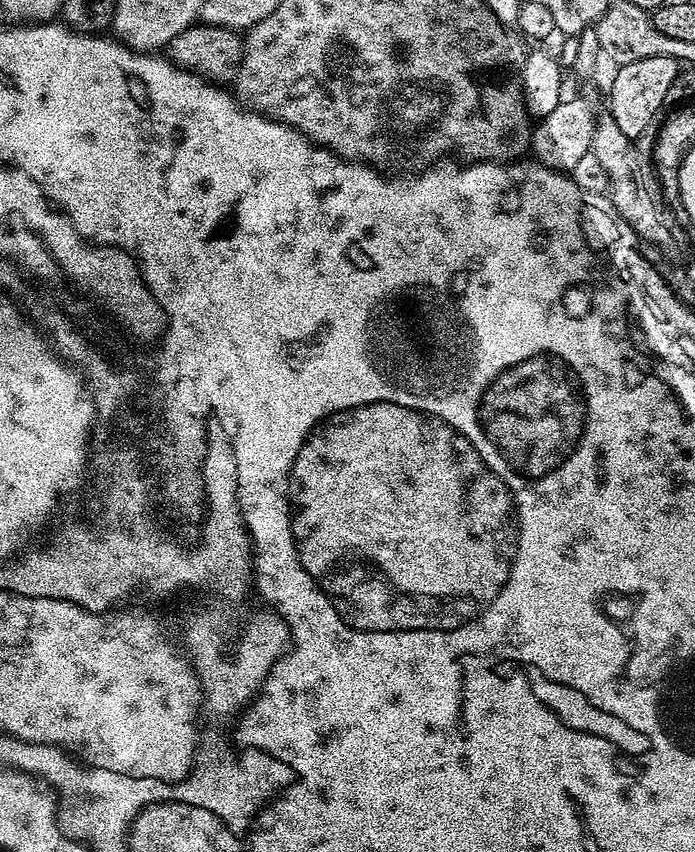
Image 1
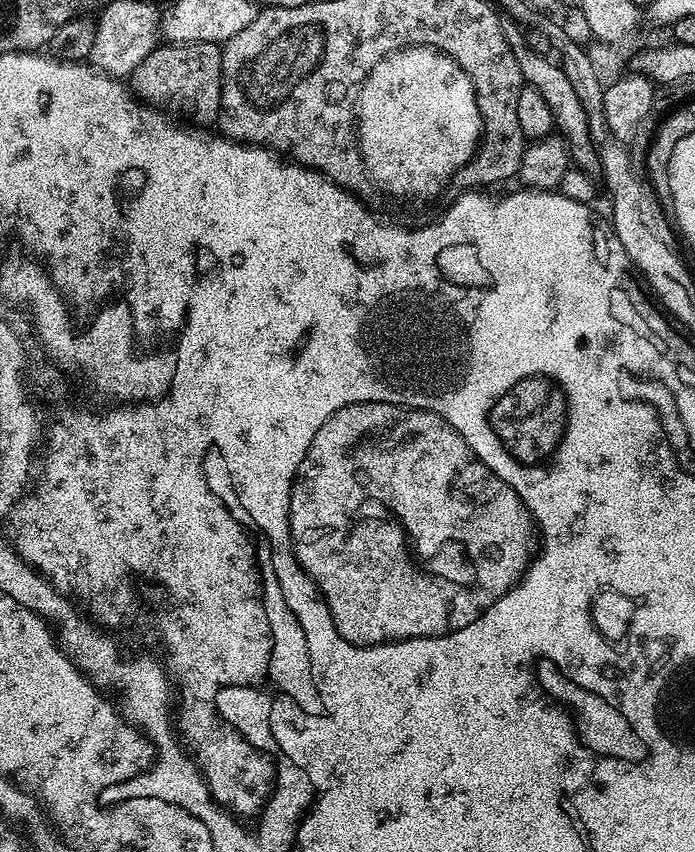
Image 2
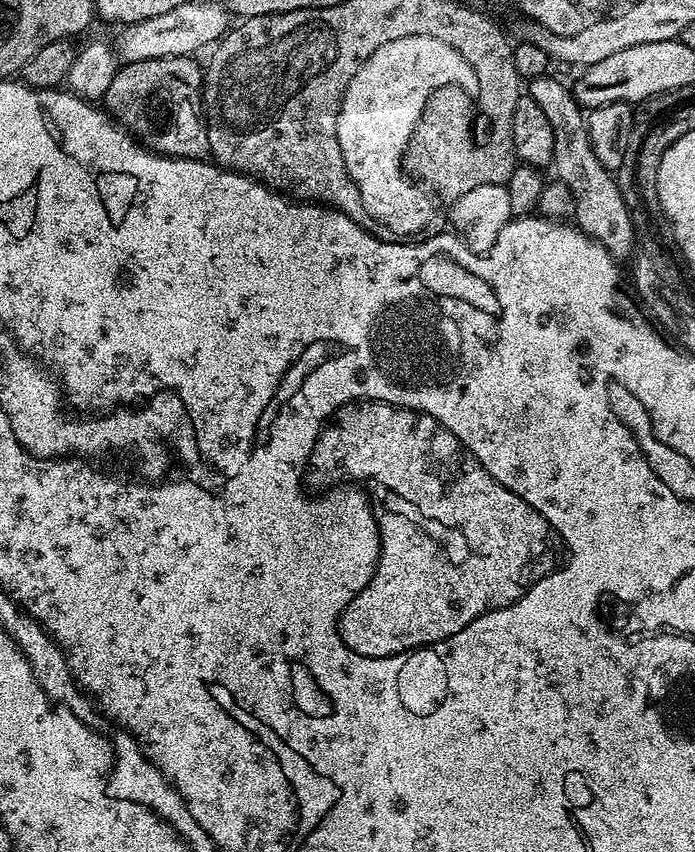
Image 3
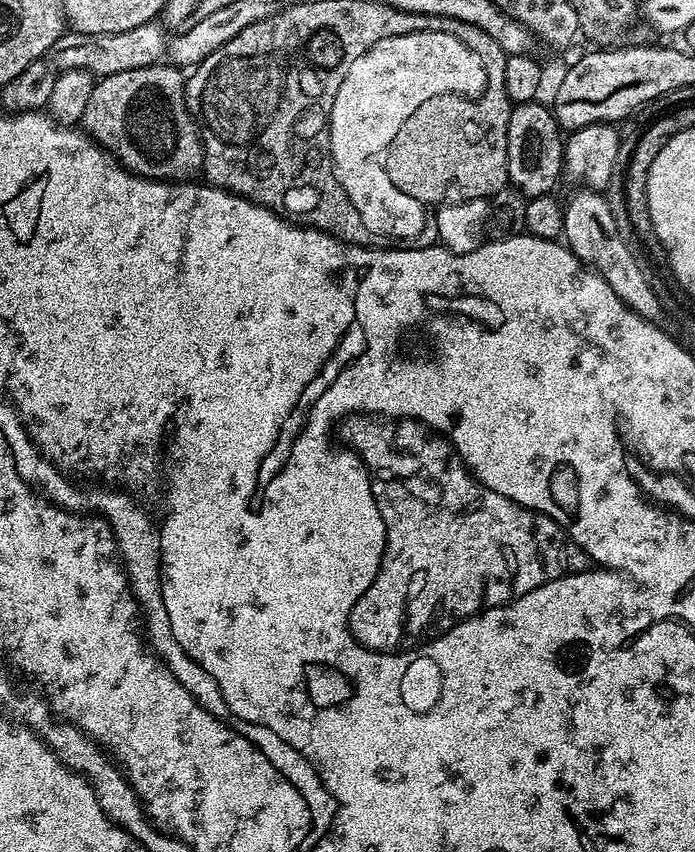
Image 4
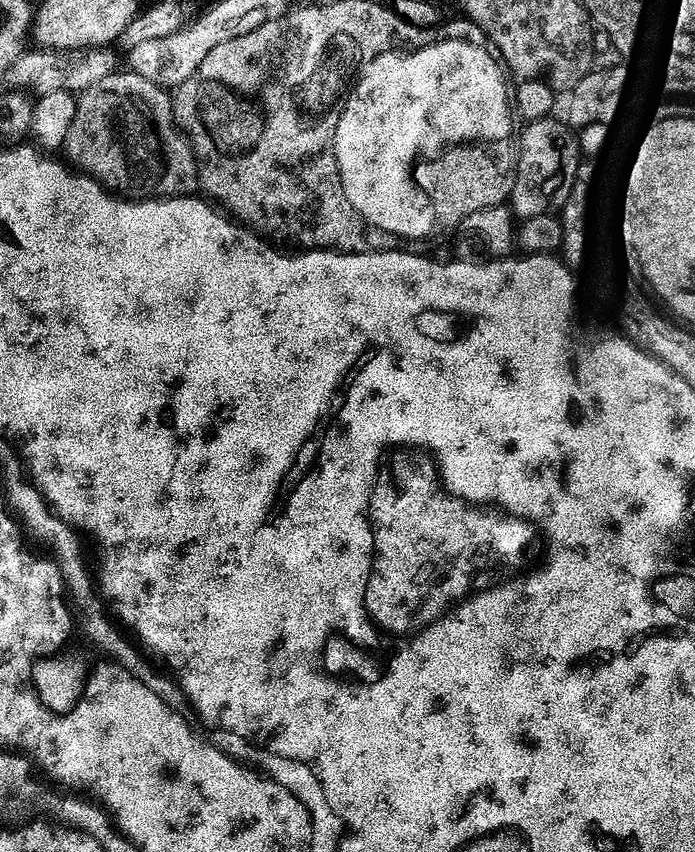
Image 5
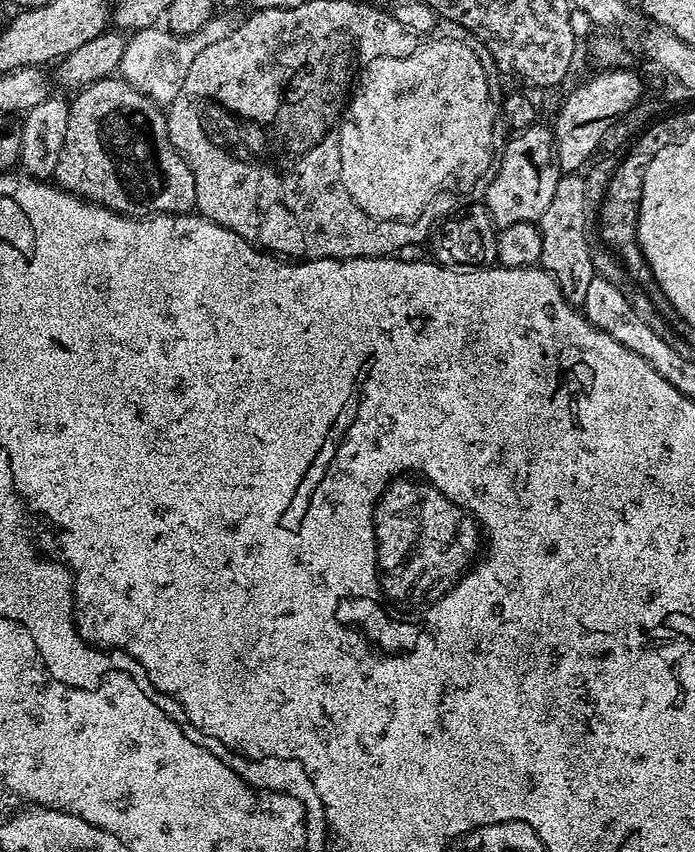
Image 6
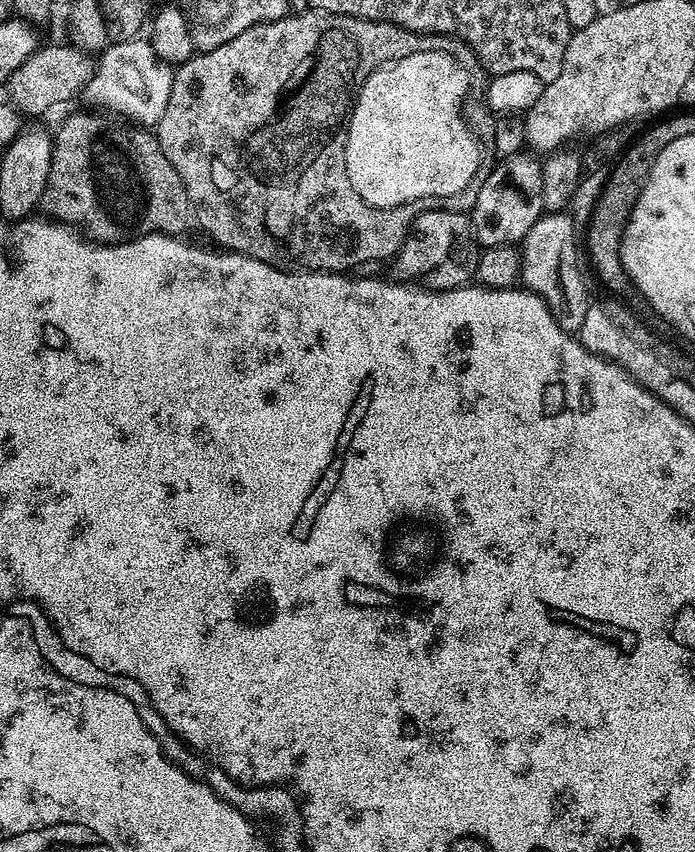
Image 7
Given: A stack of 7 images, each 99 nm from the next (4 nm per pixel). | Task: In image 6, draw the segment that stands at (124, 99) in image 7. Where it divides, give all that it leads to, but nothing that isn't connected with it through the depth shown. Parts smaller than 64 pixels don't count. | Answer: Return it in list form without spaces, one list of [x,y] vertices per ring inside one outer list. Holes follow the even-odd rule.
[[[213,14],[202,28],[188,36],[177,36],[160,26],[133,31],[127,37],[125,53],[122,54],[118,69],[119,75],[142,95],[150,97],[161,106],[167,106],[174,98],[178,98],[178,90],[182,90],[182,82],[186,82],[186,70],[190,70],[194,58],[198,58],[198,54],[206,46],[222,42],[222,38],[226,38],[233,27],[234,20],[230,17]]]

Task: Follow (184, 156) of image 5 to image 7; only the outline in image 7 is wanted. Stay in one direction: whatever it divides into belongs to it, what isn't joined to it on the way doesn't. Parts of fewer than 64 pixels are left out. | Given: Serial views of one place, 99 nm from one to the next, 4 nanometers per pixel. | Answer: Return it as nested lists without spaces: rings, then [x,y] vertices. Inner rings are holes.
[[[76,112],[61,122],[60,129],[55,129],[50,174],[39,202],[39,207],[44,208],[43,215],[76,229],[83,239],[94,244],[122,244],[152,232],[183,233],[188,220],[190,224],[186,186],[182,186],[178,170],[166,162],[166,154],[162,154],[155,135],[135,123],[92,112]]]

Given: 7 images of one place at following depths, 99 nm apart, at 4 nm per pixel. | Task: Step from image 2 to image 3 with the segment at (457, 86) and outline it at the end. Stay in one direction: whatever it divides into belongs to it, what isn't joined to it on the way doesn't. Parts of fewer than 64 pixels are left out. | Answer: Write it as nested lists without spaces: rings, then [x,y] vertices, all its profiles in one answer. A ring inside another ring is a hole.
[[[411,36],[410,38],[394,38],[394,42],[386,42],[386,46],[378,46],[370,58],[350,78],[350,86],[346,86],[344,97],[340,103],[340,113],[338,114],[338,146],[342,146],[342,158],[346,162],[346,170],[350,174],[352,181],[358,186],[358,192],[362,194],[362,202],[366,210],[371,214],[373,221],[377,225],[385,224],[392,232],[397,232],[397,237],[407,238],[412,232],[412,228],[420,228],[424,220],[428,220],[428,207],[415,204],[414,194],[406,190],[406,185],[400,181],[400,148],[404,145],[404,140],[408,137],[409,130],[412,129],[412,120],[424,101],[424,95],[431,88],[436,88],[436,84],[444,84],[444,80],[456,80],[456,84],[464,84],[464,88],[476,88],[478,78],[454,50],[454,46],[446,46],[438,38],[429,36]]]

